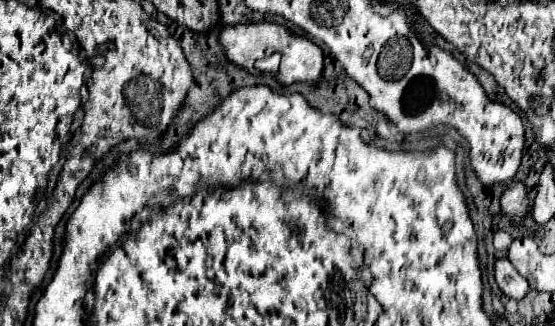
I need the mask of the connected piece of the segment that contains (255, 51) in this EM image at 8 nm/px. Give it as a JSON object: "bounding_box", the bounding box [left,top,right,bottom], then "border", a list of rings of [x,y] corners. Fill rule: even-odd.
{"bounding_box":[219,23,323,85],"border":[[[239,23],[239,25],[223,25],[219,29],[219,43],[225,49],[225,55],[245,67],[249,73],[255,73],[255,59],[269,57],[273,53],[281,53],[281,65],[279,65],[279,77],[283,85],[299,83],[299,81],[319,81],[323,71],[323,51],[309,41],[307,37],[291,33],[281,23]]]}

